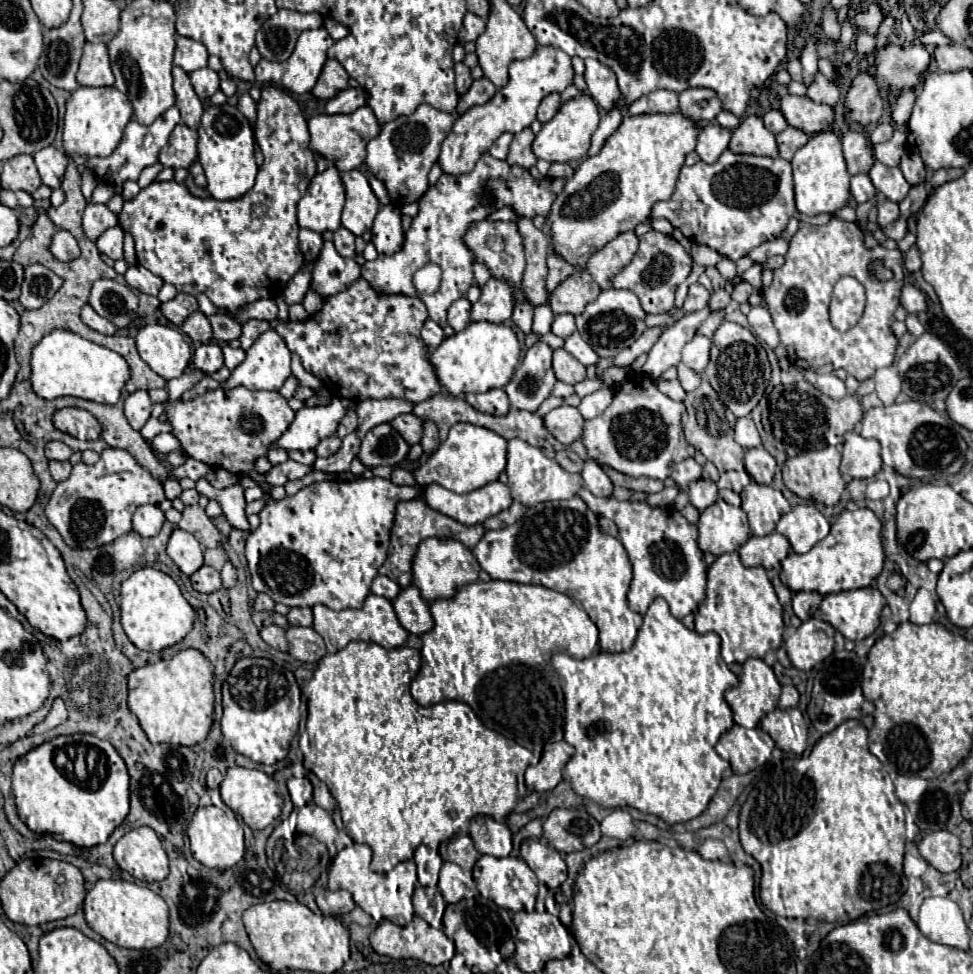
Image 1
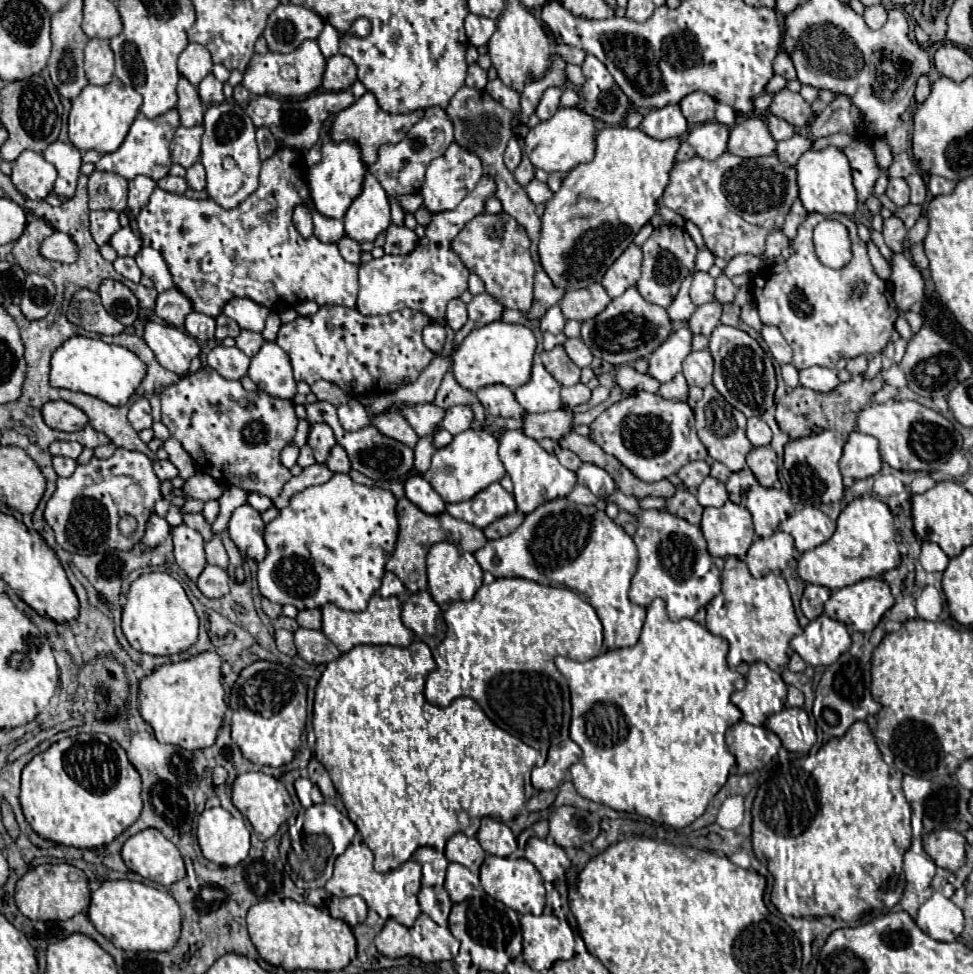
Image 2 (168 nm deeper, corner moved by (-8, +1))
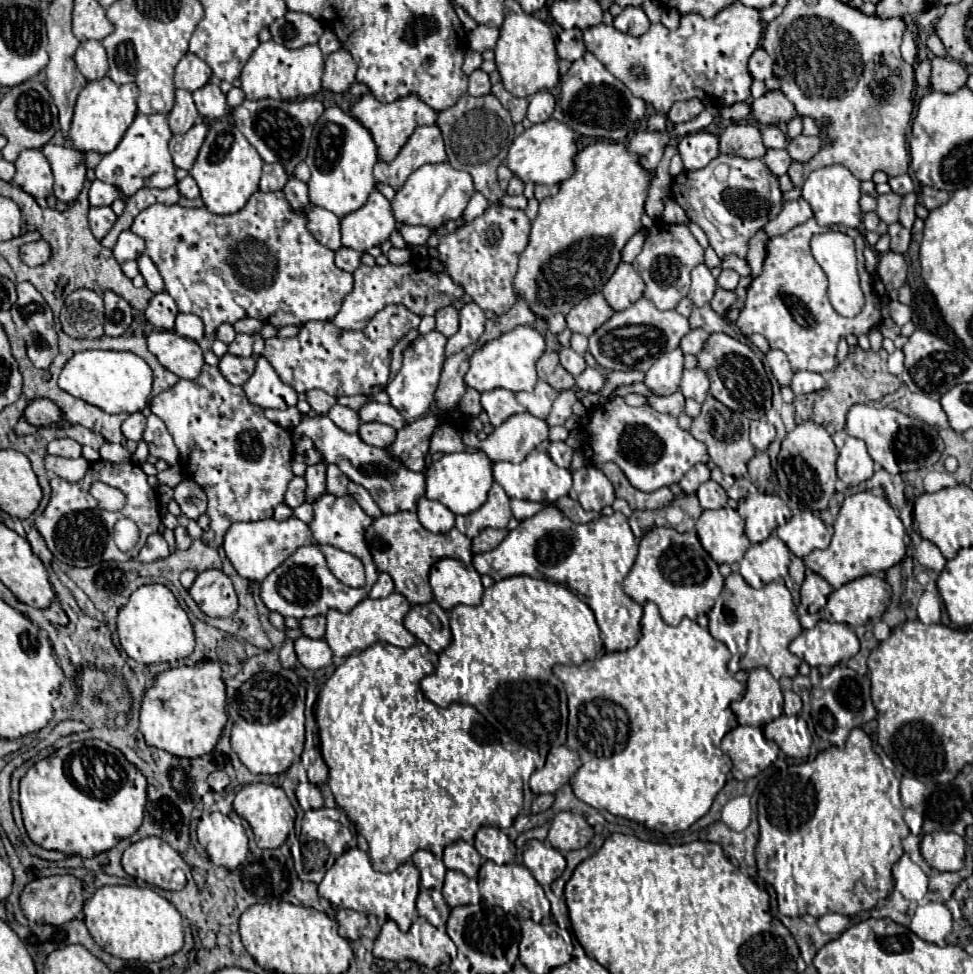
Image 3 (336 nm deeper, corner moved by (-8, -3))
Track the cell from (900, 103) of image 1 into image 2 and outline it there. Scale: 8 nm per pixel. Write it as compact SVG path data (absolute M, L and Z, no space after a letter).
M921 75L919 81L917 81L917 89L915 89L915 99L917 99L917 103L923 103L923 99L927 99L929 87L931 87L931 83L929 83L927 75Z

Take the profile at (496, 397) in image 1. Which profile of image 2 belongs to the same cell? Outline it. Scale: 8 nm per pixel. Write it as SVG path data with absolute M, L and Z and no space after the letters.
M489 385L481 387L477 391L477 399L485 407L489 415L499 415L499 417L521 417L525 413L523 407L519 407L513 391L505 385Z

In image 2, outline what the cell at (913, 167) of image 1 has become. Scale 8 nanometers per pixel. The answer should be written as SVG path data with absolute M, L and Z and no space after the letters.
M913 173L913 175L907 179L907 185L909 185L909 189L911 189L909 203L913 203L913 205L923 205L923 203L925 203L925 197L927 197L927 185L925 185L921 173Z

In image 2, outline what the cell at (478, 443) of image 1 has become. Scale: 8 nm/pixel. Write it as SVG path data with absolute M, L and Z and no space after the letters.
M467 429L459 435L455 435L447 447L435 451L431 467L427 473L423 473L423 477L445 499L445 503L469 501L471 497L475 497L479 491L489 487L491 483L503 479L505 467L497 455L497 445L499 445L499 441L485 429L481 429L481 431Z

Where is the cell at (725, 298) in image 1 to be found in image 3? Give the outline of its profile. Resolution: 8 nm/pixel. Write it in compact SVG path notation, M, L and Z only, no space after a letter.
M691 329L683 339L681 339L681 349L683 353L691 353L691 355L697 355L701 349L703 349L703 343L707 341L709 333L705 329Z

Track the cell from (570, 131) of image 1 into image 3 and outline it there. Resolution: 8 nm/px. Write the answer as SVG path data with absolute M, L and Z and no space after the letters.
M547 119L543 123L525 129L519 137L515 137L505 165L523 181L557 185L575 173L575 155L577 155L577 133L563 121Z

